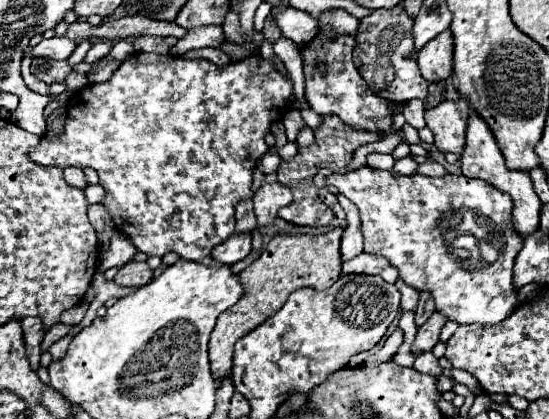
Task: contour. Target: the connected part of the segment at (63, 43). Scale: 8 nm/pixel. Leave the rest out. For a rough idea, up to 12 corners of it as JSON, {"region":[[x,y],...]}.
{"region":[[68,37],[42,39],[34,57],[68,59],[76,43]]}

